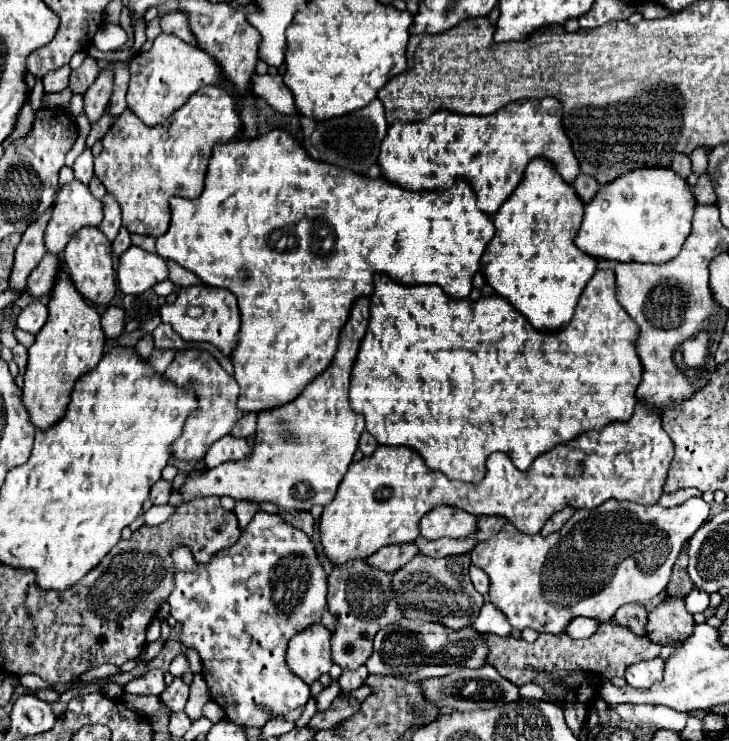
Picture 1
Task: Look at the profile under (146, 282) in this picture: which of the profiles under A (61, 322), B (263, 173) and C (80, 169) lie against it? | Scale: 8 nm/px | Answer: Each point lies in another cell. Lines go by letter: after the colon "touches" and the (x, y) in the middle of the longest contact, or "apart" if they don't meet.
A: apart
B: touches (160, 256)
C: apart

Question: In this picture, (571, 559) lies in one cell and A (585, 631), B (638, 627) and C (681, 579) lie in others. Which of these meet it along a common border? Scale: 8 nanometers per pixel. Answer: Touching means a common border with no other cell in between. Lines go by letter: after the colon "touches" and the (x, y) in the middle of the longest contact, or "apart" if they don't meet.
A: touches (582, 616)
B: touches (624, 605)
C: touches (674, 565)

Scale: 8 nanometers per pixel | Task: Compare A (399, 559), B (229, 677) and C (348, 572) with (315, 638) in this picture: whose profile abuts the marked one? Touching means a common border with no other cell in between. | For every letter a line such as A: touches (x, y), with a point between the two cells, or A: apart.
A: apart
B: touches (286, 651)
C: touches (330, 647)

